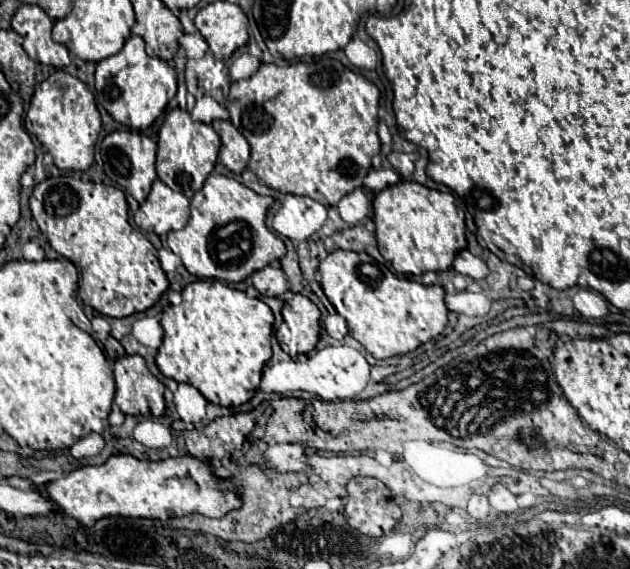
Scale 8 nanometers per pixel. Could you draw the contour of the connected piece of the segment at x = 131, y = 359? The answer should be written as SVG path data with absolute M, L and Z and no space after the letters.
M124 356L116 360L114 368L116 396L114 402L124 414L152 414L160 418L164 406L164 384L146 368L142 356Z

